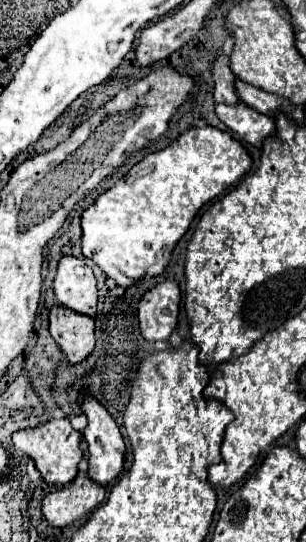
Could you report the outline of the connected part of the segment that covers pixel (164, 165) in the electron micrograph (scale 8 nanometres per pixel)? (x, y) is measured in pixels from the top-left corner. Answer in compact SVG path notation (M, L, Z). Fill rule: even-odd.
M193 127L185 131L169 147L151 153L137 165L133 165L133 169L119 183L115 183L109 191L99 195L99 199L83 211L83 255L95 261L121 287L137 285L143 277L161 275L171 259L173 247L183 237L183 233L187 233L197 211L205 203L221 195L229 185L239 181L249 169L251 157L247 149L229 133L215 127Z

